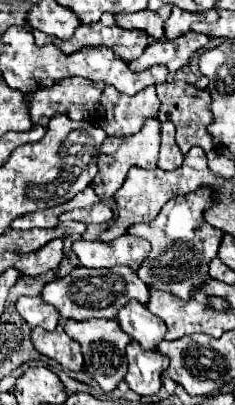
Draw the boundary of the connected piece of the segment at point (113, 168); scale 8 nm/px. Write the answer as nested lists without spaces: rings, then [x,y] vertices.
[[[149,119],[145,127],[139,133],[127,137],[127,141],[113,155],[99,155],[97,159],[99,173],[95,175],[91,187],[101,199],[113,197],[115,191],[125,181],[125,175],[131,167],[155,169],[157,155],[159,155],[159,121]]]

